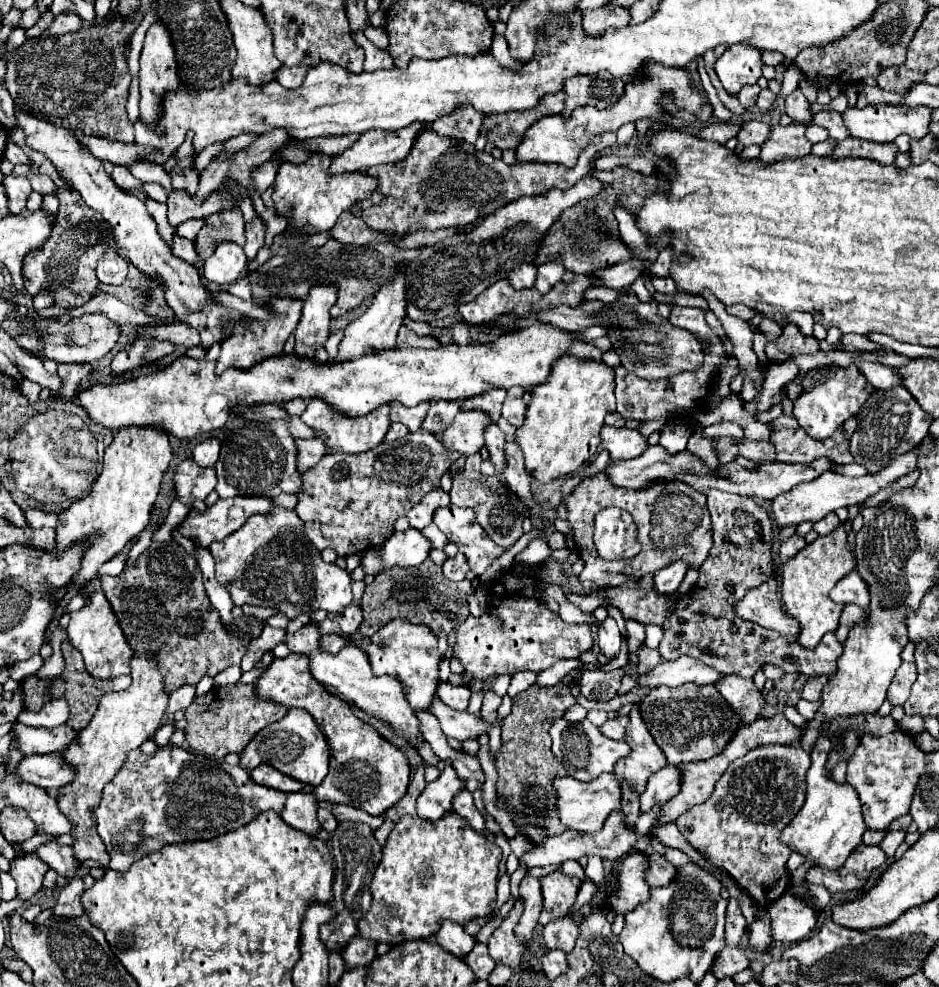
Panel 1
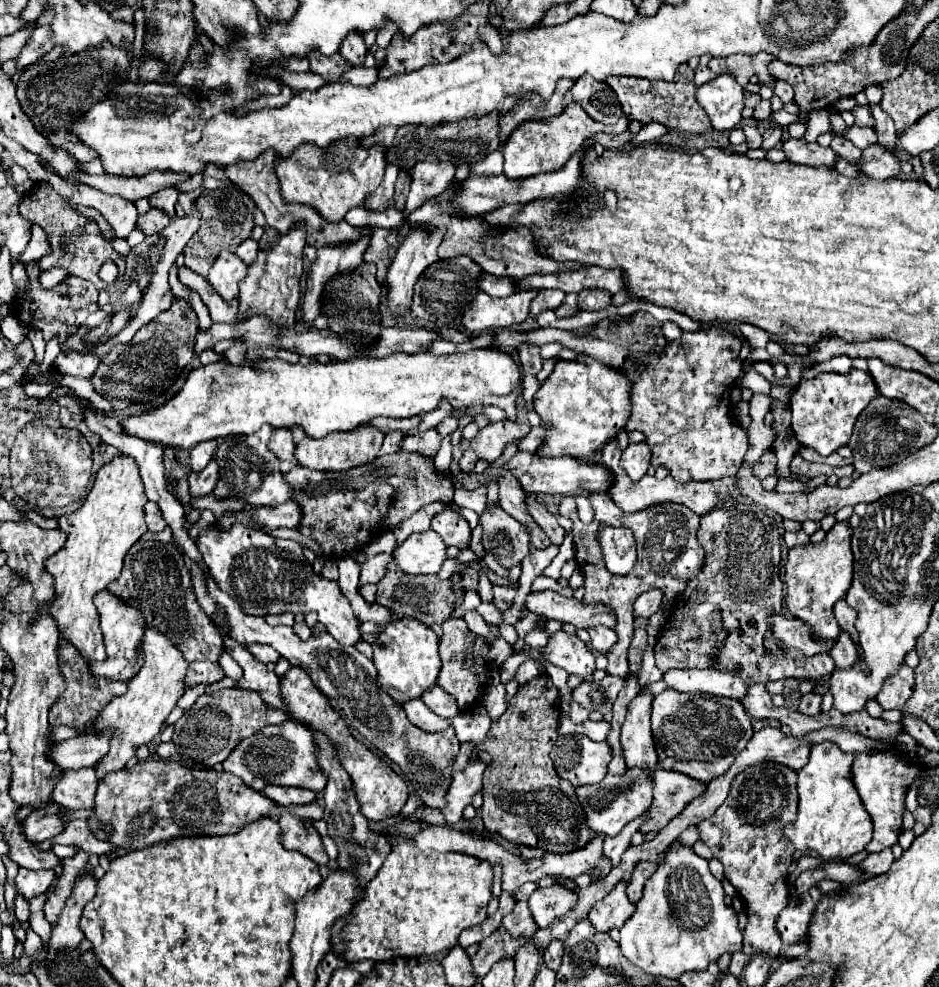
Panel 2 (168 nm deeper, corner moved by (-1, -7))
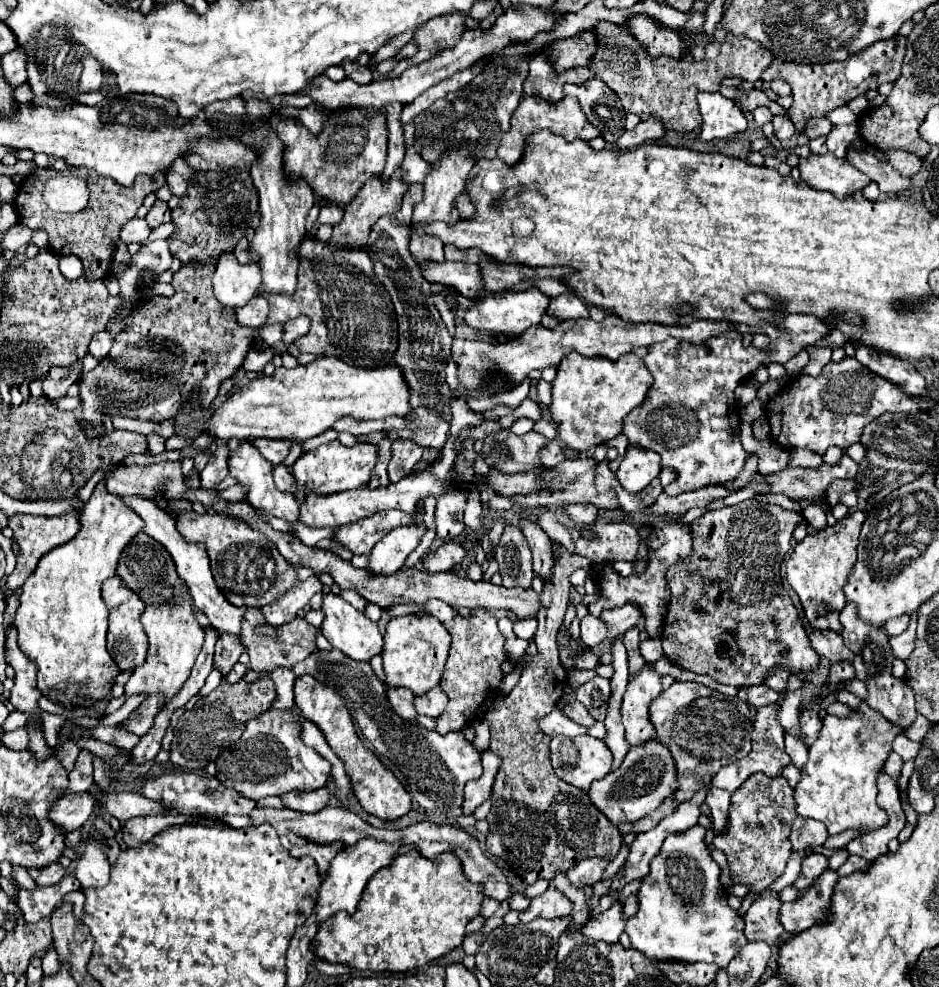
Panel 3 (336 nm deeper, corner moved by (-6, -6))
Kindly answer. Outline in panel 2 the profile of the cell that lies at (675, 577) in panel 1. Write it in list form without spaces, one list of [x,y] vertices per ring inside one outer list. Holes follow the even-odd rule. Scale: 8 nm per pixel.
[[[648,590],[648,592],[640,594],[638,600],[634,602],[634,614],[650,618],[660,610],[660,606],[662,606],[662,592]]]

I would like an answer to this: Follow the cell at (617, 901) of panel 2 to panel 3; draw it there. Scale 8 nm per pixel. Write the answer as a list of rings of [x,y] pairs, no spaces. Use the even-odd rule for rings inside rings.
[[[617,901],[613,903],[607,911],[593,915],[589,923],[581,927],[581,933],[587,935],[589,939],[603,941],[603,943],[617,943],[619,935],[625,929],[625,919],[623,919],[623,905]]]

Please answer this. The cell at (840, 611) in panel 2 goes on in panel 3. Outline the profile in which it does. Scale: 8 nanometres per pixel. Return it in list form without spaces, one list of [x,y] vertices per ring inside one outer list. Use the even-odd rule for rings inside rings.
[[[847,603],[847,607],[841,611],[839,615],[841,625],[843,625],[843,643],[853,651],[853,667],[855,667],[855,677],[861,679],[867,689],[869,689],[869,697],[867,697],[867,705],[879,713],[883,713],[883,717],[887,721],[891,721],[893,725],[899,725],[901,729],[905,729],[909,723],[913,723],[917,711],[915,711],[915,697],[913,691],[907,687],[905,679],[895,679],[891,675],[891,663],[893,663],[893,651],[889,647],[889,635],[887,631],[879,631],[879,627],[867,627],[867,623],[863,623],[857,615],[857,607],[855,603]]]

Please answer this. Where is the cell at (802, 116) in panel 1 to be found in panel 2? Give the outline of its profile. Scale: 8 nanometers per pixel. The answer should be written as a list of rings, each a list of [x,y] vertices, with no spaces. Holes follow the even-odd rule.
[[[774,82],[774,94],[784,102],[784,104],[790,104],[790,102],[794,102],[794,88],[790,86],[790,84],[786,84],[786,82]]]

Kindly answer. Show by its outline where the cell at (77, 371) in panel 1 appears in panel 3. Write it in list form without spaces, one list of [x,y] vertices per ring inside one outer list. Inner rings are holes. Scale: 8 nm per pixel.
[[[105,329],[105,331],[99,331],[95,337],[93,337],[93,341],[91,341],[91,345],[89,345],[89,353],[95,357],[95,359],[105,359],[107,357],[107,353],[109,353],[109,349],[111,349],[111,343],[113,343],[113,337],[111,337],[111,333]]]

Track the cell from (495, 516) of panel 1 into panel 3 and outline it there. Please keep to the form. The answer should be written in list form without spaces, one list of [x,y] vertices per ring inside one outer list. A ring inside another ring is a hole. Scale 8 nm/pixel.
[[[505,527],[495,549],[495,561],[499,563],[503,587],[531,587],[531,551],[519,527]]]

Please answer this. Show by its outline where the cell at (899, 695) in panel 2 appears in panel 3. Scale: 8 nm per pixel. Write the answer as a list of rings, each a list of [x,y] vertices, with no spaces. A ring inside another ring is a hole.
[[[911,615],[911,621],[909,621],[909,627],[897,635],[897,637],[891,637],[889,643],[893,647],[893,655],[897,659],[907,659],[907,655],[911,655],[913,651],[913,639],[915,639],[915,627],[917,627],[917,615]]]

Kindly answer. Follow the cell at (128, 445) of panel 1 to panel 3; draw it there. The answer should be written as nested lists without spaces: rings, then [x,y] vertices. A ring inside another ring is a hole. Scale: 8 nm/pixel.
[[[97,483],[91,499],[81,511],[81,529],[75,539],[43,555],[37,563],[37,569],[23,585],[21,605],[13,621],[19,633],[19,649],[37,665],[37,687],[43,697],[63,705],[65,709],[89,709],[99,701],[109,699],[109,691],[115,683],[115,677],[119,675],[119,667],[105,649],[109,613],[101,599],[101,585],[105,579],[115,575],[121,551],[139,531],[143,531],[143,519],[135,515],[135,511],[131,511],[117,495],[107,493],[103,483]]]

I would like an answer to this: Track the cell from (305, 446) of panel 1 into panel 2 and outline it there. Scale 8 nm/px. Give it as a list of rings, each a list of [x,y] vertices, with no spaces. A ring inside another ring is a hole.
[[[278,428],[272,434],[270,450],[280,458],[280,462],[282,462],[280,472],[282,474],[286,474],[286,472],[290,472],[290,468],[298,466],[298,460],[294,460],[294,442],[292,442],[292,432],[290,430]]]

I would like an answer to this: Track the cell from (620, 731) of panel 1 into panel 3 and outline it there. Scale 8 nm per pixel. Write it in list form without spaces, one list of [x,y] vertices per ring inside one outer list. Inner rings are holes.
[[[559,709],[551,711],[549,715],[545,715],[543,719],[539,719],[539,729],[543,733],[547,733],[549,737],[555,735],[565,735],[565,737],[575,737],[575,735],[583,735],[587,733],[587,727],[581,727],[577,723],[573,723],[569,717],[565,717]]]

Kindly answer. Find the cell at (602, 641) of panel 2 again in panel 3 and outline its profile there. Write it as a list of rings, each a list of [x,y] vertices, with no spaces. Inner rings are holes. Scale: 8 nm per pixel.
[[[587,615],[581,619],[581,641],[587,647],[599,645],[605,639],[605,633],[607,633],[607,627],[597,617]]]

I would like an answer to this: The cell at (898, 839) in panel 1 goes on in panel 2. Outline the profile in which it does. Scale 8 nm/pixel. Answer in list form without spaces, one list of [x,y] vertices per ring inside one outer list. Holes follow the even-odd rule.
[[[884,848],[882,852],[874,852],[874,854],[868,854],[868,858],[862,862],[862,870],[870,876],[878,876],[878,874],[884,874],[894,862],[894,854],[892,854],[892,848]]]

